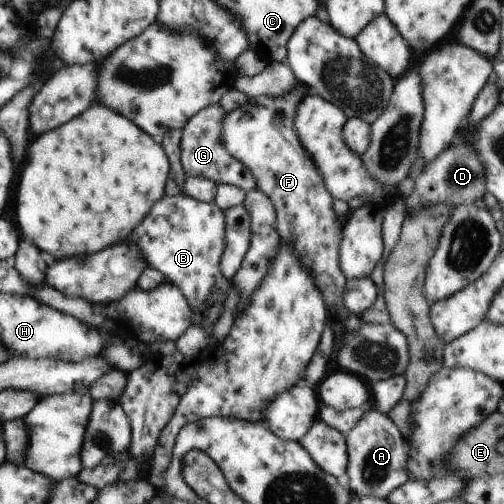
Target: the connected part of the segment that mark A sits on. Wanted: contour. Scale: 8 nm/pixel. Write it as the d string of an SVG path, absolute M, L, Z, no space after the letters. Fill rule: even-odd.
M372 405L367 407L364 416L347 432L347 473L349 488L358 497L374 496L387 499L388 495L406 481L410 480L407 464L409 461L409 446L404 440L399 428Z

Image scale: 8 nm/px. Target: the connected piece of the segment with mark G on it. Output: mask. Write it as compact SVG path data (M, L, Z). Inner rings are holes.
M216 104L202 109L186 123L181 130L181 163L185 173L190 177L206 177L218 186L234 185L248 192L257 186L254 175L221 143L221 118L227 114L220 104Z

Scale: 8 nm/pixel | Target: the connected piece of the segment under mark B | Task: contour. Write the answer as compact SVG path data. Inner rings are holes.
M184 192L178 196L165 194L153 206L128 240L134 244L138 242L138 248L144 254L143 259L146 259L150 268L160 270L182 290L194 314L194 324L210 329L208 326L220 318L228 289L232 286L232 280L226 280L220 268L226 248L225 214L215 202L205 203Z

